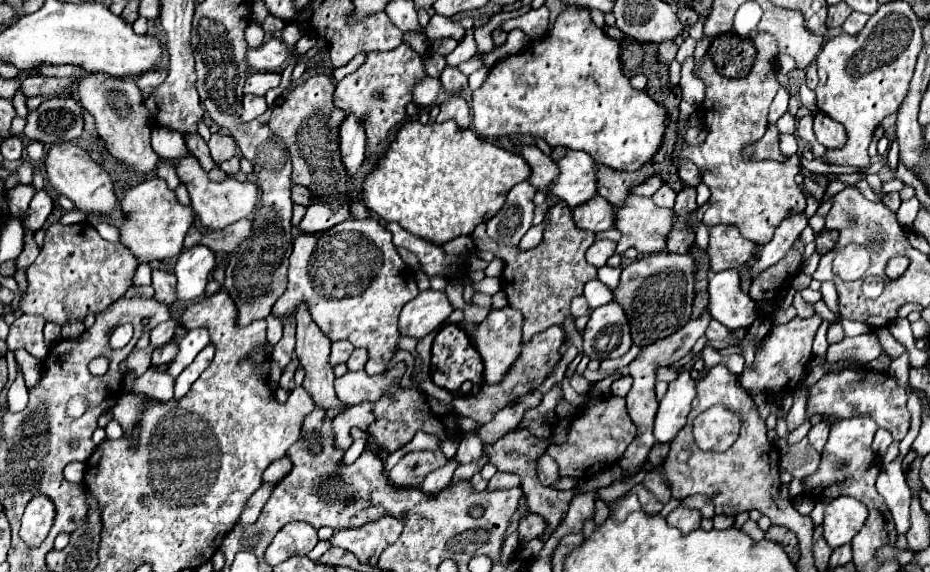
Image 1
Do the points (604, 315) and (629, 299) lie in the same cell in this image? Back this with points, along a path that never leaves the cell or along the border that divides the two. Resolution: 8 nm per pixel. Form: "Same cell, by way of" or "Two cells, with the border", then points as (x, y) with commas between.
Two cells, with the border (614, 299), (615, 302), (618, 302), (621, 305), (621, 308), (623, 308), (625, 314), (628, 316), (631, 336), (634, 343)

